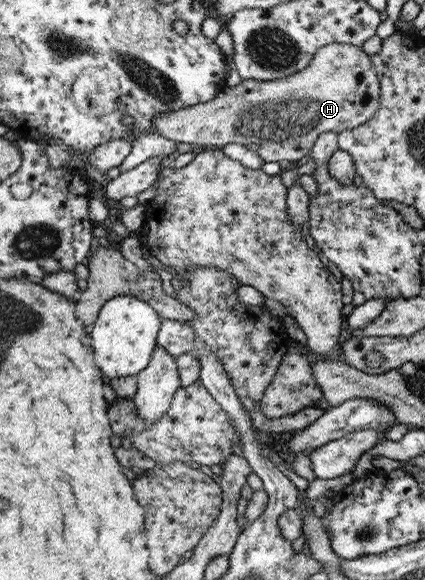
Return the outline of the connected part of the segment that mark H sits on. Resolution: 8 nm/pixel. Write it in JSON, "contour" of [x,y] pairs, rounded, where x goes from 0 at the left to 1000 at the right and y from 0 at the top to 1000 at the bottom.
{"contour":[[[786,72],[760,79],[715,121],[682,133],[635,140],[567,136],[565,145],[522,153],[499,174],[381,195],[367,207],[367,231],[475,257],[522,255],[532,248],[560,245],[605,262],[624,279],[680,276],[694,281],[732,262],[755,231],[828,224],[856,214],[880,200],[892,179],[894,140],[873,97],[852,81]]]}

